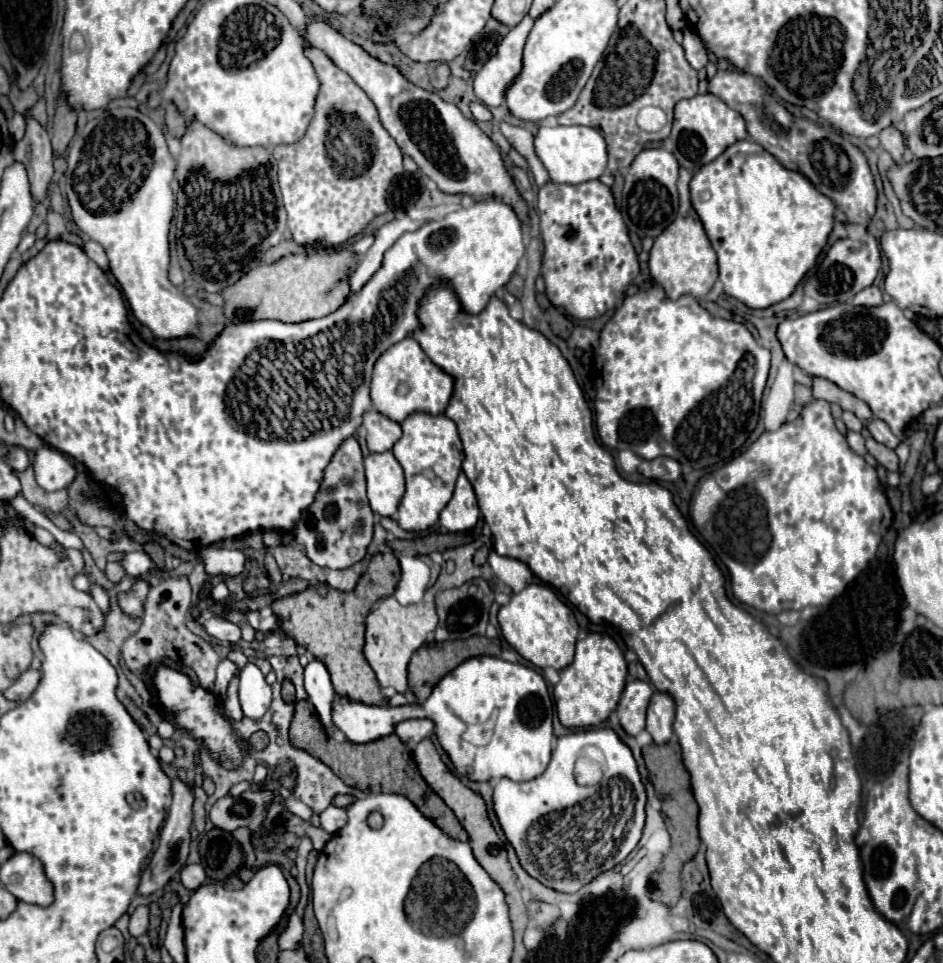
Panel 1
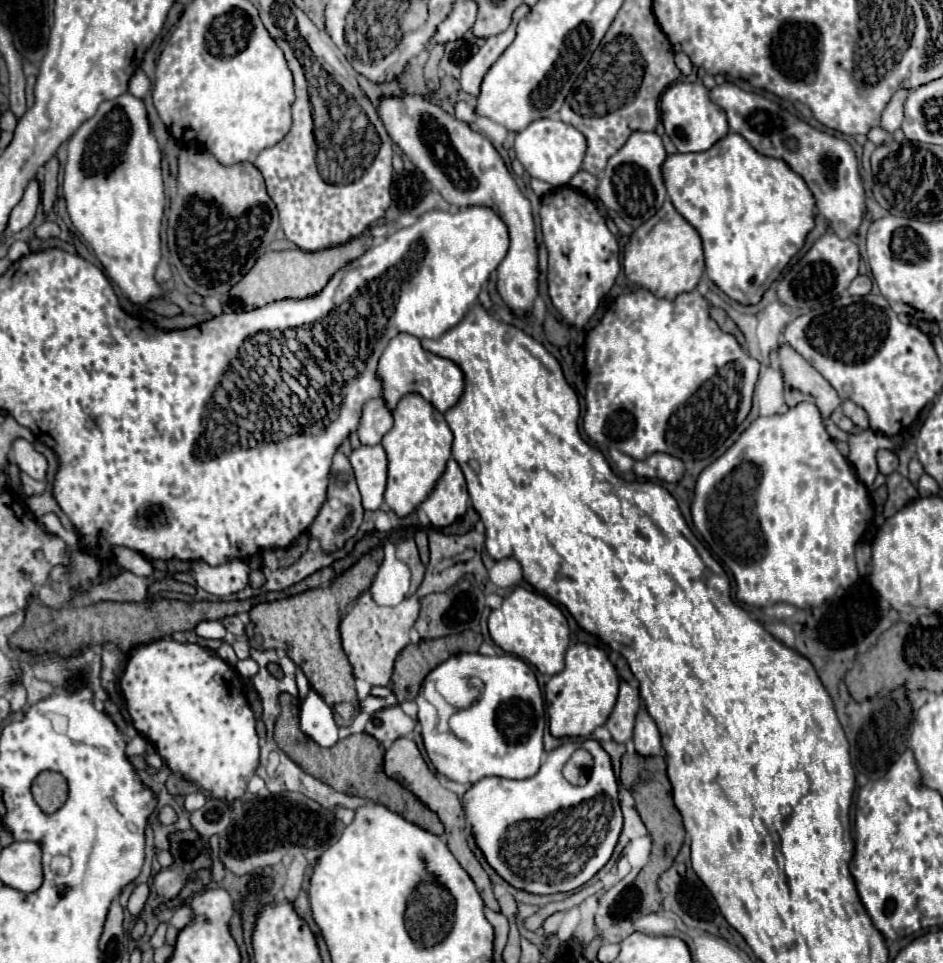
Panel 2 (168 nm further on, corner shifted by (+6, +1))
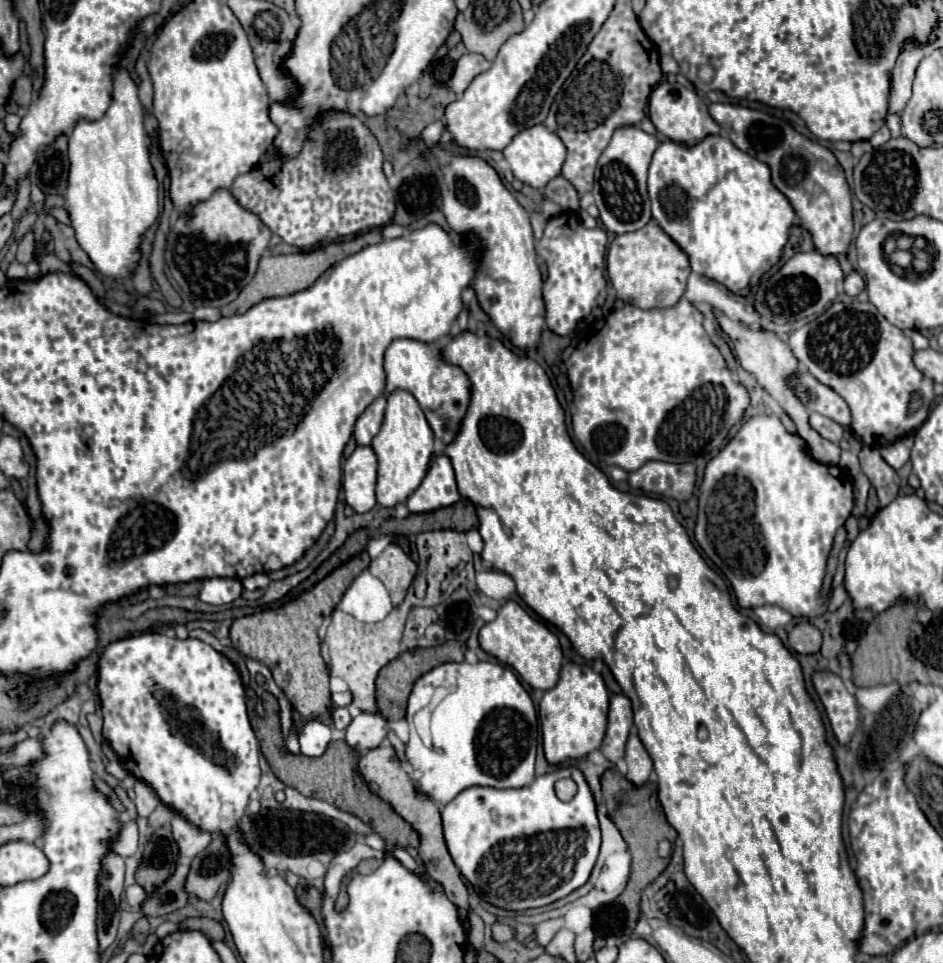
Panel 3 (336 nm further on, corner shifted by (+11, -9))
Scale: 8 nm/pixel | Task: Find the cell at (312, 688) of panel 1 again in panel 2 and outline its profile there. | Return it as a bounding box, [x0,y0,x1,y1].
[300,690,338,748]

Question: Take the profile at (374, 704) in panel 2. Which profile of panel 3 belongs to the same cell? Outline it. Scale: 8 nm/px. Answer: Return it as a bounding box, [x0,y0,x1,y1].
[331,708,351,728]

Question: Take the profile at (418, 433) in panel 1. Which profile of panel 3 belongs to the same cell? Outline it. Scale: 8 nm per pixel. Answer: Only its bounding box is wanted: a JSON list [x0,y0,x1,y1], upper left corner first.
[371,390,435,508]

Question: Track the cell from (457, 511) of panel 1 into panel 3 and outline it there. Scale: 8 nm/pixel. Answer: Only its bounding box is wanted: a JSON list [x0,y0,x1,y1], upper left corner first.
[407,452,461,514]

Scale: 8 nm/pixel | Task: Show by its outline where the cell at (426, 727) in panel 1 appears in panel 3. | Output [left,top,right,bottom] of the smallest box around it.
[347,712,387,756]

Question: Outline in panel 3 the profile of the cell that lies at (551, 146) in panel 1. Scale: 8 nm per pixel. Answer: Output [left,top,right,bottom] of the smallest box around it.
[503,124,567,188]

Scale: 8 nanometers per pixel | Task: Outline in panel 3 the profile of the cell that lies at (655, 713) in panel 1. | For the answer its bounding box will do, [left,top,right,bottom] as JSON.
[625,732,653,786]

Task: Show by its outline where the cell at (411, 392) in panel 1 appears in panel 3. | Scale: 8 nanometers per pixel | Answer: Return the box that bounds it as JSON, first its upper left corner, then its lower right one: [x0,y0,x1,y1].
[385,340,469,444]

